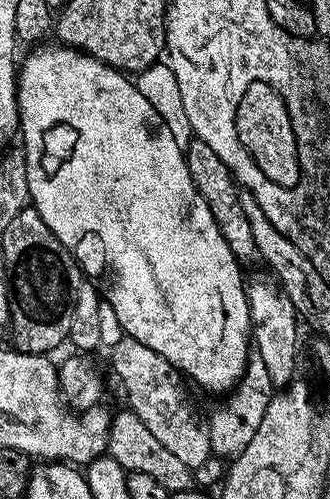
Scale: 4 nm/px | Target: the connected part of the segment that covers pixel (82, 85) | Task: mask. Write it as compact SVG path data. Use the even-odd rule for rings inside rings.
M54 45L48 50L33 51L24 62L22 59L17 70L18 133L21 138L23 134L21 153L27 165L27 193L30 205L34 206L41 220L49 224L53 236L57 236L57 240L61 240L63 247L75 257L82 273L97 283L100 295L117 312L126 337L141 340L141 344L153 348L153 352L161 355L169 365L175 366L181 375L191 382L193 380L207 390L230 391L230 386L242 376L243 369L247 366L247 346L249 350L252 345L245 277L243 278L242 272L239 271L239 259L233 256L225 236L221 236L221 228L217 228L217 220L213 220L209 204L201 196L201 192L197 192L189 176L184 147L179 146L177 140L173 140L173 132L169 132L169 128L161 125L153 104L149 104L149 100L145 100L145 96L137 92L134 81L123 70L115 69L72 46Z

